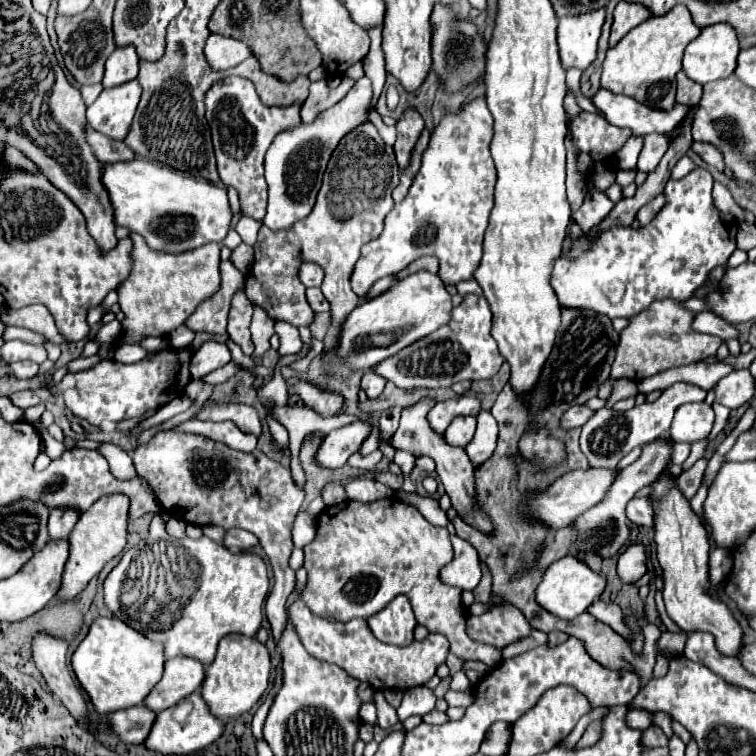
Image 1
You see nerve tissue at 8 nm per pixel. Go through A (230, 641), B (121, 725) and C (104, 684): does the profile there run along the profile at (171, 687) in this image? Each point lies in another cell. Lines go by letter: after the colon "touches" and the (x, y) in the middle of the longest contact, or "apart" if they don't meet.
A: touches (203, 678)
B: touches (150, 707)
C: touches (157, 682)

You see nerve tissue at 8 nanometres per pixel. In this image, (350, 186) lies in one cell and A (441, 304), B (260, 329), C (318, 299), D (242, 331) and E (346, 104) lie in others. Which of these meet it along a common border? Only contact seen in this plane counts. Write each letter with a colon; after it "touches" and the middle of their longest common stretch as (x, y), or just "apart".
A: touches (344, 324)
B: touches (265, 312)
C: touches (307, 301)
D: touches (247, 298)
E: touches (298, 219)

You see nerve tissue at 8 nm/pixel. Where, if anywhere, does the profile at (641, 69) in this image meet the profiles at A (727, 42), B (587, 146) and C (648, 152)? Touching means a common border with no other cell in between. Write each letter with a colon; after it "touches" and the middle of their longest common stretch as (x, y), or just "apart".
A: touches (687, 46)
B: apart
C: apart

